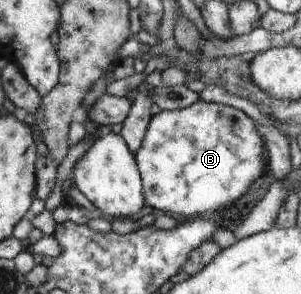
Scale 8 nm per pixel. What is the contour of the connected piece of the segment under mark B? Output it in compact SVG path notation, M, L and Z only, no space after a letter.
M198 100L181 110L162 110L151 118L143 146L135 153L145 182L146 203L160 211L186 215L186 219L218 216L219 212L238 210L240 201L252 185L265 176L269 178L268 147L258 131L259 123L247 113L221 103Z

